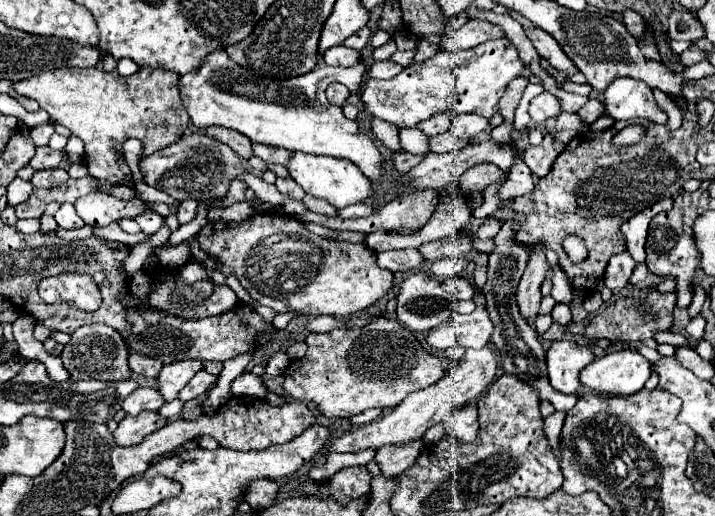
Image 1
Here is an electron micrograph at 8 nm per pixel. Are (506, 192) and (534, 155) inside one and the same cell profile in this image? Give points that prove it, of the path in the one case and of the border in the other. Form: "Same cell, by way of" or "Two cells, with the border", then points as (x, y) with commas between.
Two cells, with the border (521, 158), (524, 160), (524, 163), (530, 168), (532, 175), (534, 175), (536, 178)

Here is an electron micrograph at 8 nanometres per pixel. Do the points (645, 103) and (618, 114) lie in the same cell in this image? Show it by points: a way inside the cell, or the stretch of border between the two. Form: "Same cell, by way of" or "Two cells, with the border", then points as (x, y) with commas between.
Same cell, by way of (631, 103)

